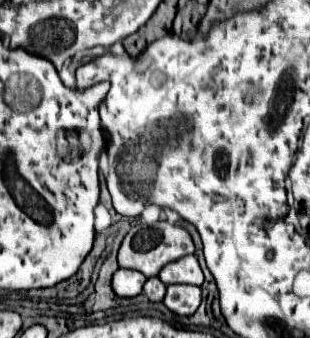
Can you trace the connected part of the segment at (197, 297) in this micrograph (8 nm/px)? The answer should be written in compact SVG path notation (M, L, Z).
M189 284L167 286L163 304L177 316L193 316L201 304L201 288Z

